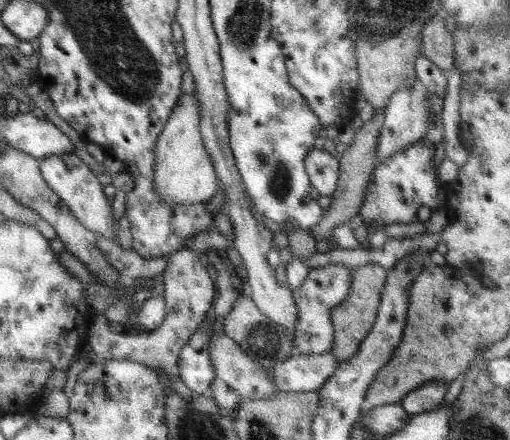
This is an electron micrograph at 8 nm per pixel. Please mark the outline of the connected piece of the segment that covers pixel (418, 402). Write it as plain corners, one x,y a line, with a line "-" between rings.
431,382
422,385
422,387
407,393
400,404
404,411
413,415
420,415
420,413
438,409
444,401
448,387
450,387
450,382

